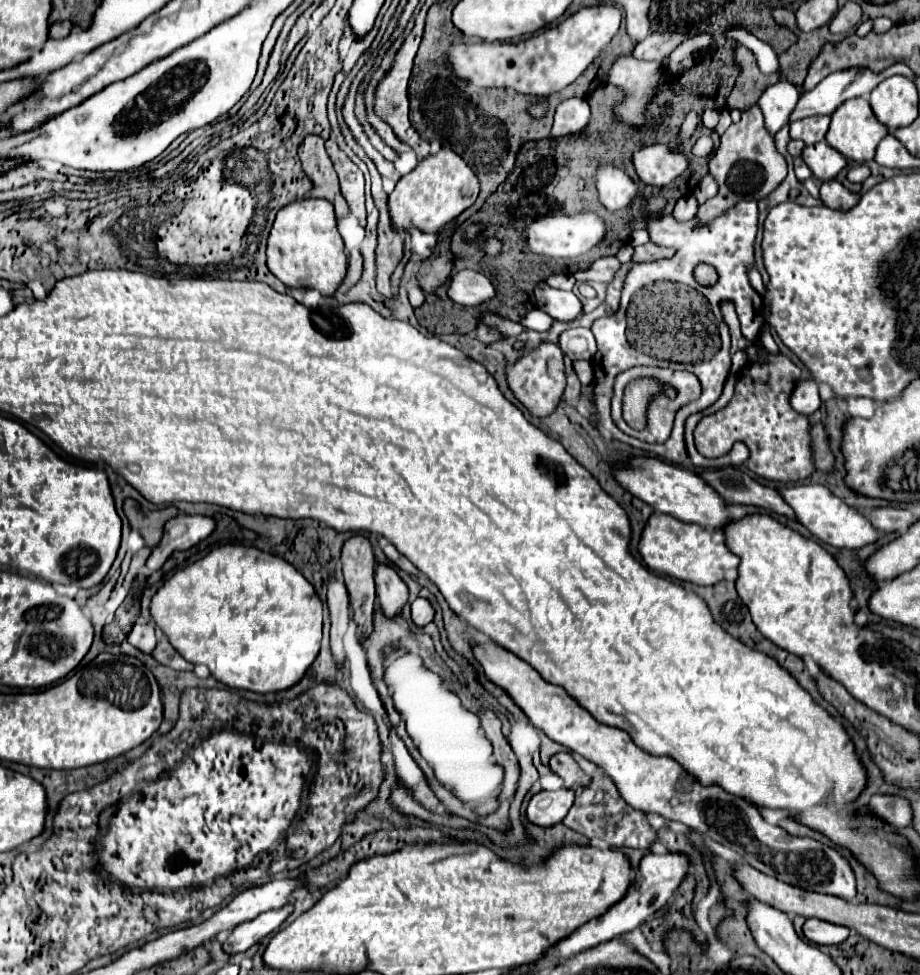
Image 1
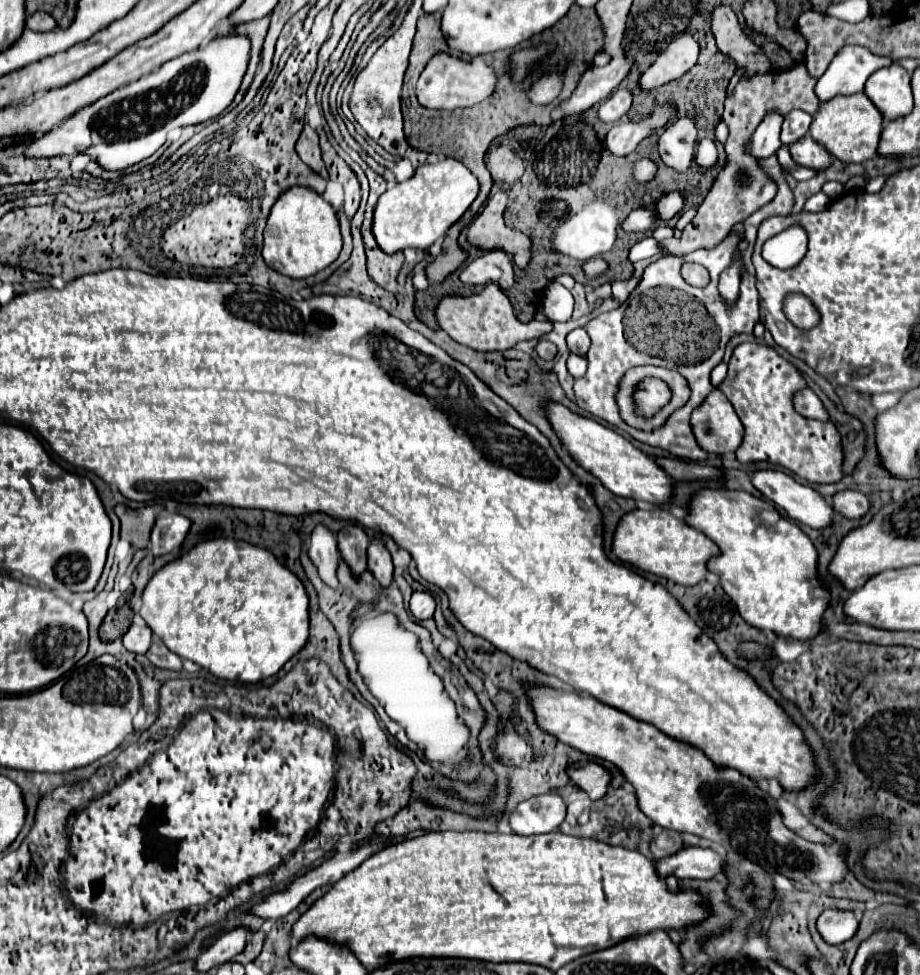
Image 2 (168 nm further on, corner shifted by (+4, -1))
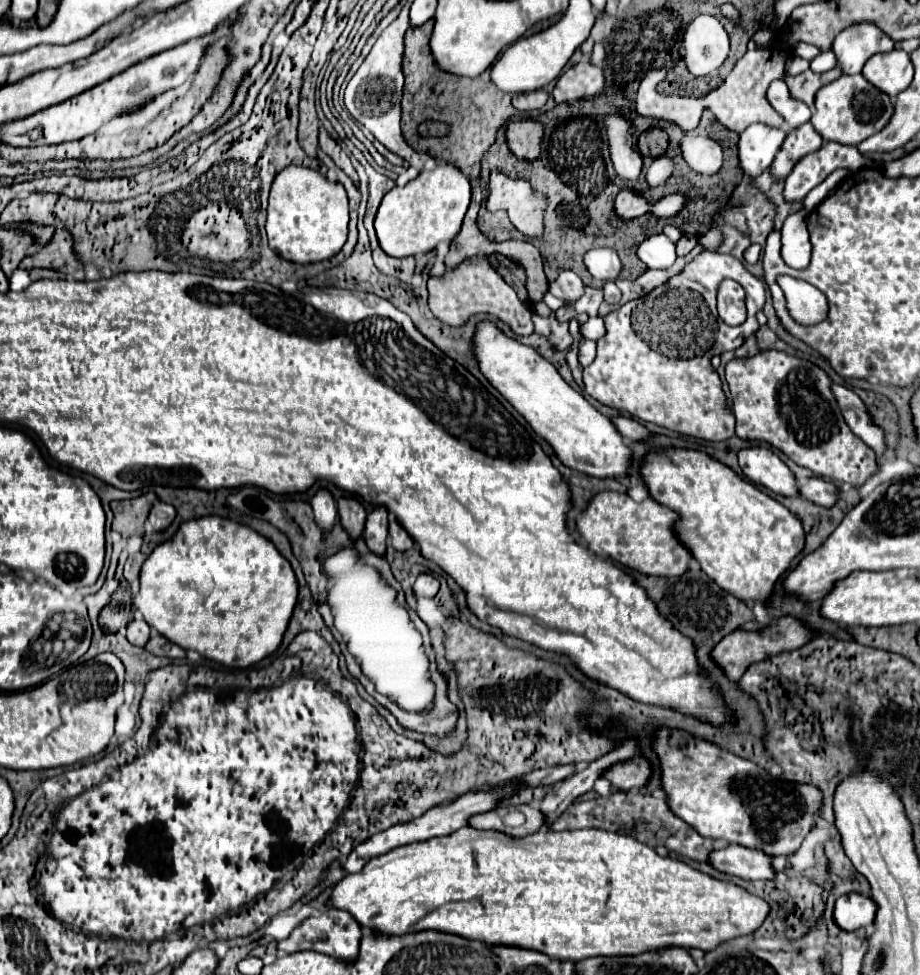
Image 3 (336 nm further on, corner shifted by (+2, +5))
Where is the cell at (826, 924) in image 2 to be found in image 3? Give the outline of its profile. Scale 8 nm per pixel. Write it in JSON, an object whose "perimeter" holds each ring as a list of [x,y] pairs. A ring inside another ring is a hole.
{"perimeter":[[[848,893],[836,899],[834,921],[844,931],[856,931],[860,927],[872,925],[874,911],[876,907],[872,899],[858,893]]]}

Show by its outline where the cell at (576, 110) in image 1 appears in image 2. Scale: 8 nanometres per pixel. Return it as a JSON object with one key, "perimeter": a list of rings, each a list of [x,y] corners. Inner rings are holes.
{"perimeter":[[[614,57],[606,67],[592,67],[586,69],[572,93],[572,97],[568,101],[562,101],[554,111],[552,111],[552,119],[564,119],[568,115],[574,113],[582,113],[586,109],[590,109],[592,105],[596,105],[598,101],[606,99],[612,89],[628,75],[632,67],[632,61],[628,61],[626,57]]]}

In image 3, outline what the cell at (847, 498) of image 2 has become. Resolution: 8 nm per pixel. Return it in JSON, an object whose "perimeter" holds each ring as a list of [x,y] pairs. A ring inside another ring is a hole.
{"perimeter":[[[812,477],[808,481],[808,485],[800,487],[800,491],[802,491],[802,497],[806,497],[822,507],[834,507],[838,503],[838,487],[826,479]]]}

